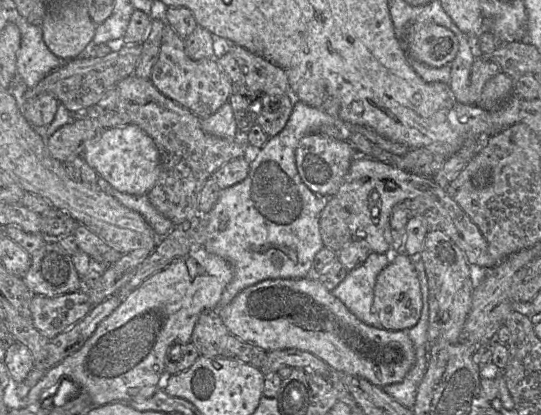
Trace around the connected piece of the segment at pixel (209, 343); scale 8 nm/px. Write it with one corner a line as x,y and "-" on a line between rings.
217,309
205,310
194,326
191,342
200,355
216,357
219,355
220,340
229,333

